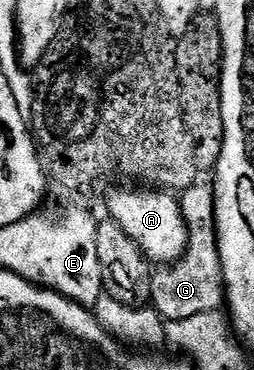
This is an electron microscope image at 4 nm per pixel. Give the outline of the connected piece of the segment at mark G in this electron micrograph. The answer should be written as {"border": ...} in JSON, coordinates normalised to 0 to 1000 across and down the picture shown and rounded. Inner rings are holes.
{"border":[[[831,500],[736,505],[705,527],[701,549],[740,619],[740,665],[701,705],[618,727],[598,746],[591,827],[638,862],[681,870],[780,854],[780,843],[870,835],[886,814],[882,741],[866,732],[866,676],[850,668],[850,568]]]}

